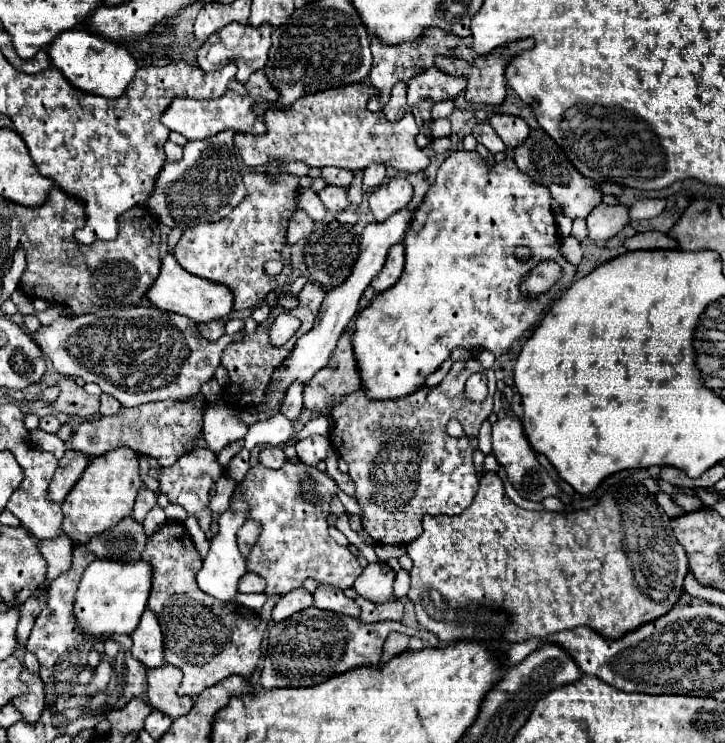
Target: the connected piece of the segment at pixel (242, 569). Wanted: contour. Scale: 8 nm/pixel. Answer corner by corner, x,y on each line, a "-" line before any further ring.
237,499
235,505
231,505
225,513
219,515
219,535
213,537
209,555
203,561
201,571
197,573
199,589
219,601
233,601
237,595
239,579
247,573
247,561
245,561
245,555
239,551
237,537
235,537
237,529
245,523
245,519
247,519
247,503
243,499

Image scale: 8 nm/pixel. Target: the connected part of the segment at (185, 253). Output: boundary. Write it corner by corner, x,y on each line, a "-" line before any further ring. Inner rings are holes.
247,173
243,183
247,187
247,195
227,219
187,229
175,249
171,249
171,255
185,271
219,285
227,285
233,293
233,307
237,311
253,309
271,289
283,287
289,281
291,265
285,265
279,277
265,275
263,265
269,259
281,259
281,247
287,243
287,223
297,209
299,177
277,173
277,181
271,181
265,173

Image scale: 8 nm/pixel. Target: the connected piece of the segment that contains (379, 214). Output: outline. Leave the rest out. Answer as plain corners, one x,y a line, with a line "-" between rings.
391,179
369,195
369,209
381,223
389,215
405,209
413,199
413,187
407,179

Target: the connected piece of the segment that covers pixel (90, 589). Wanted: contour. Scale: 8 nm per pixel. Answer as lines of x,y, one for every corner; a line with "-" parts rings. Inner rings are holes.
95,559
83,573
79,591
75,597
75,619
77,625
93,635
103,633
131,633
139,625
139,617
147,607
147,597
151,591
153,571
145,561
135,561
135,565
123,565
121,561
99,561

